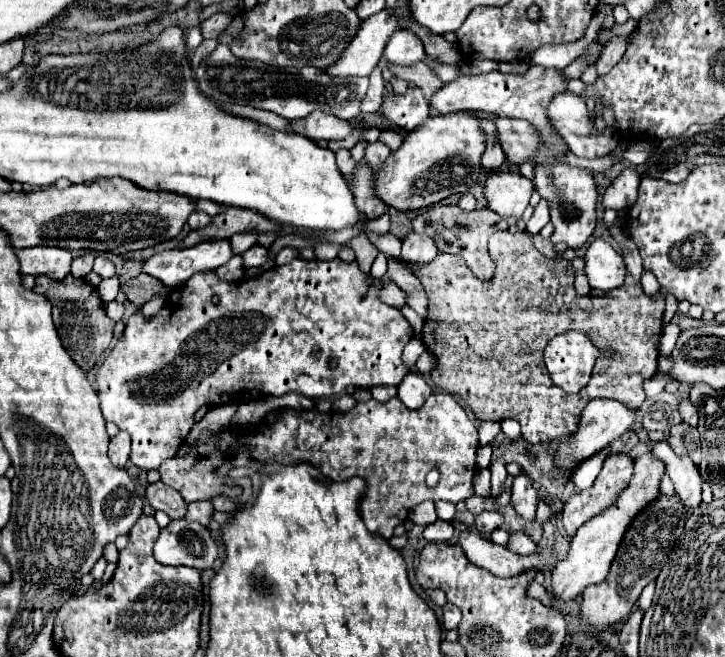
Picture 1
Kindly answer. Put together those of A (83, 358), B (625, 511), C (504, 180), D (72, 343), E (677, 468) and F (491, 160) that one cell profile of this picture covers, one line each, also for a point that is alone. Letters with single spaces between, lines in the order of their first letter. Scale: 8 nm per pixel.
A D
B
C
E
F

